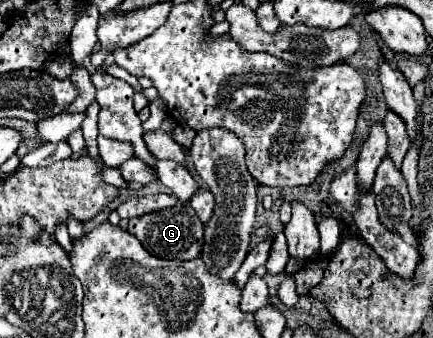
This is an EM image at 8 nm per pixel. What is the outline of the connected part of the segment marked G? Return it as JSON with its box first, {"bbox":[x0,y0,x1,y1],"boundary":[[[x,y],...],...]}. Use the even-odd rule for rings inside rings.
{"bbox":[127,208,203,260],"boundary":[[[165,208],[159,212],[149,212],[129,220],[127,230],[137,236],[147,252],[165,260],[193,260],[199,256],[203,246],[203,224],[195,212],[175,212],[175,208]]]}

